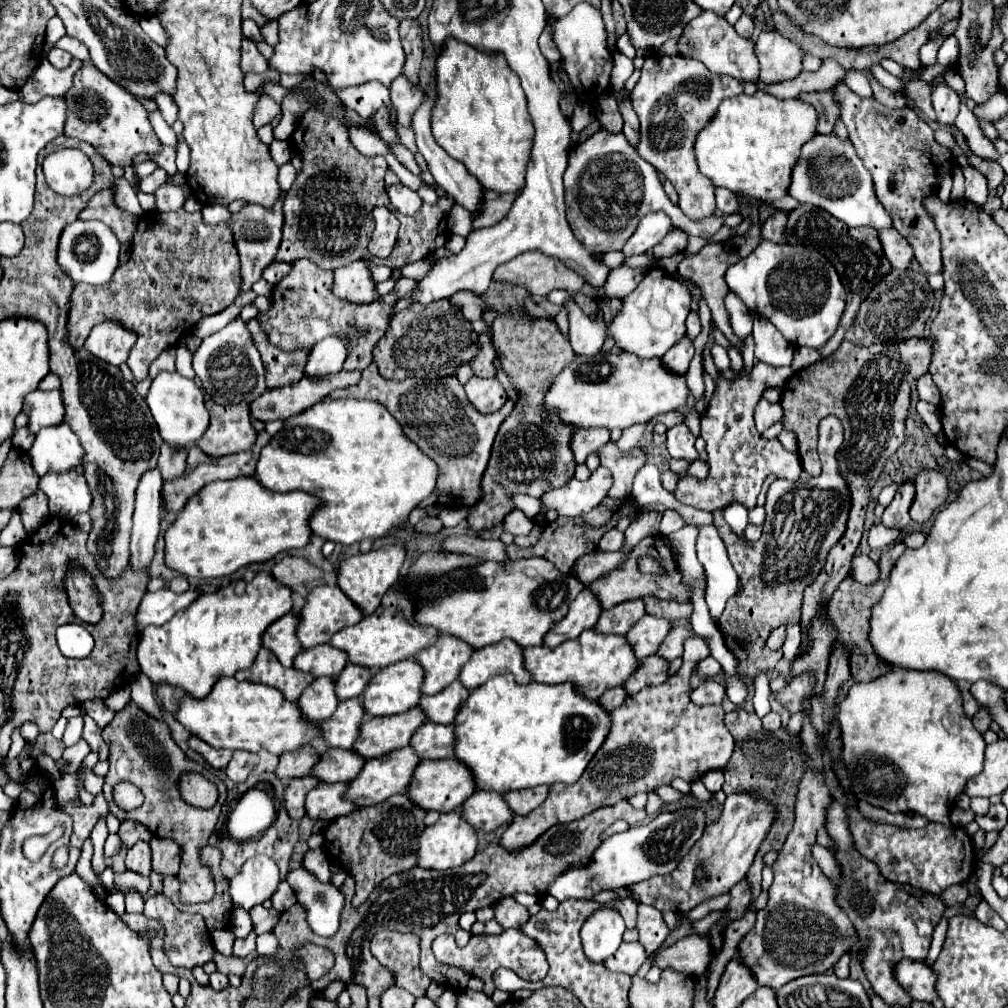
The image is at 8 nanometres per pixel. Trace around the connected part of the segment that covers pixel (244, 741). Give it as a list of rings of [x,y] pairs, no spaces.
[[[228,676],[220,678],[212,692],[202,700],[184,696],[180,702],[178,722],[214,748],[246,752],[268,750],[278,756],[300,750],[322,736],[320,722],[304,718],[298,704],[288,702],[280,690],[272,690],[272,686],[260,686],[256,682],[238,682],[236,678]]]

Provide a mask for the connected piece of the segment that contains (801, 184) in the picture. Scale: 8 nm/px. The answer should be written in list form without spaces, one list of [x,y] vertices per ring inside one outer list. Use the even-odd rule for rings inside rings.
[[[818,134],[802,146],[802,154],[792,172],[792,186],[788,190],[800,204],[814,204],[848,226],[870,226],[884,230],[892,226],[890,214],[878,202],[870,172],[862,166],[850,142],[840,142],[838,136]]]

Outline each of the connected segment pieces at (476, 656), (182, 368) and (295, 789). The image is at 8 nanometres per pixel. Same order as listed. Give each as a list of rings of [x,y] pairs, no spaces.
[[[500,640],[472,654],[460,672],[460,682],[468,690],[474,690],[488,678],[508,672],[512,672],[520,684],[528,684],[532,680],[532,674],[528,674],[524,666],[524,648],[512,640]]]
[[[180,346],[176,350],[176,372],[180,372],[186,378],[194,378],[192,370],[192,352],[186,346]]]
[[[304,776],[304,778],[294,778],[288,782],[286,786],[286,810],[290,814],[290,818],[294,820],[302,820],[306,816],[306,810],[304,810],[304,802],[306,802],[306,794],[316,788],[320,784],[318,778],[314,776]]]

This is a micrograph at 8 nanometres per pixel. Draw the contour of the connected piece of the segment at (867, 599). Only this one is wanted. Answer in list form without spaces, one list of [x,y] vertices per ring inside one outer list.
[[[852,576],[844,578],[844,582],[838,586],[838,590],[834,592],[832,600],[828,602],[828,614],[832,614],[832,626],[836,626],[836,642],[832,646],[832,650],[836,648],[844,648],[848,650],[848,660],[850,660],[850,674],[856,682],[872,682],[884,674],[888,674],[890,670],[894,670],[894,666],[890,662],[884,662],[872,642],[870,642],[870,616],[872,616],[872,608],[874,604],[882,598],[886,584],[878,582],[878,584],[860,584],[856,582]]]

